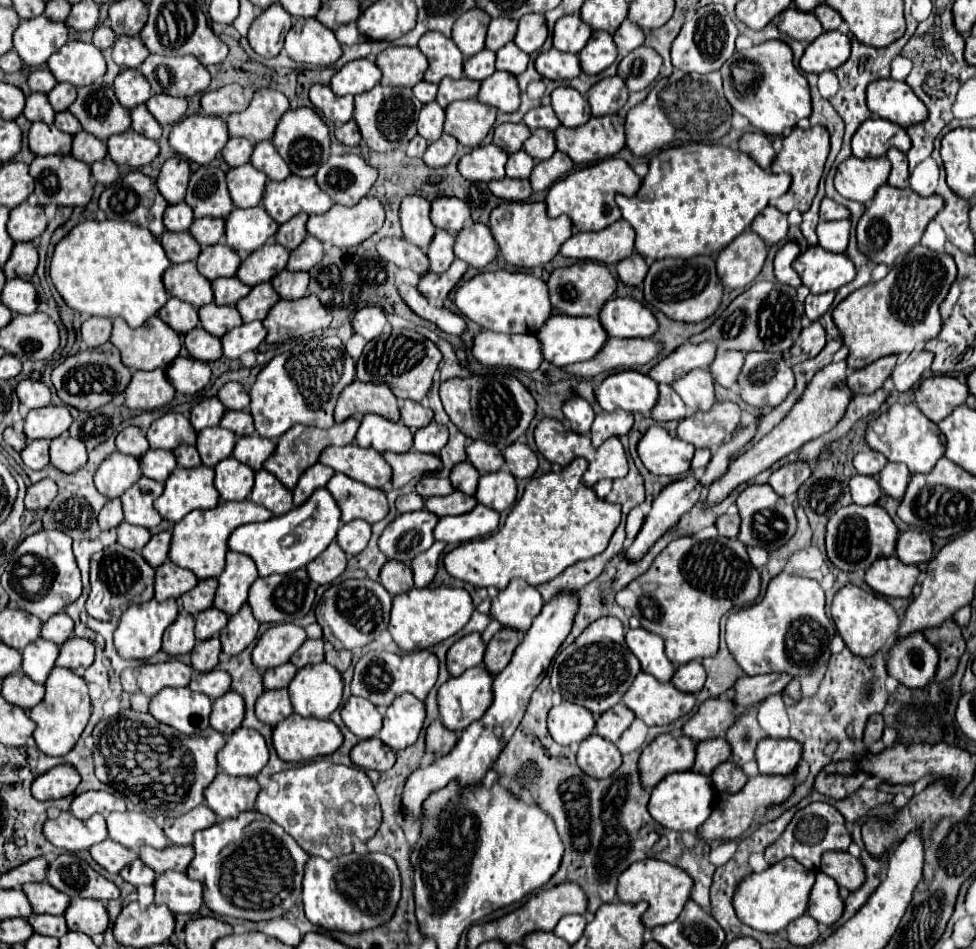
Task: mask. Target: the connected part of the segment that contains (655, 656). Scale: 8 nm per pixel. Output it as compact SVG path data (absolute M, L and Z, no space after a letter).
M629 629L625 637L631 653L639 659L641 669L645 673L651 673L657 681L669 681L675 673L673 663L669 663L665 651L663 651L663 639L655 633L649 633L647 629Z

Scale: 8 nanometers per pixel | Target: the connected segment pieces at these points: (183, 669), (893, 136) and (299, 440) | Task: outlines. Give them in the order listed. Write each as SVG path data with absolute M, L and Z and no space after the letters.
M169 659L165 663L155 663L155 665L141 665L137 683L139 689L147 695L153 697L159 689L163 687L187 687L191 679L191 667L177 659Z
M871 117L859 125L851 141L853 155L859 159L867 157L883 157L889 147L897 147L907 153L911 149L911 139L903 127L891 123L887 119Z
M349 417L347 421L343 421L343 423L339 423L339 425L333 425L331 429L317 429L317 427L307 427L307 425L299 425L299 423L297 423L297 425L291 427L285 435L279 437L275 453L271 455L271 459L267 459L267 463L263 463L263 467L265 467L269 473L273 473L285 487L293 489L295 483L297 483L297 479L301 477L301 473L317 461L317 457L321 455L321 451L323 451L325 447L329 447L329 445L349 445L349 443L353 443L357 429L359 429L359 419L355 419L355 417Z

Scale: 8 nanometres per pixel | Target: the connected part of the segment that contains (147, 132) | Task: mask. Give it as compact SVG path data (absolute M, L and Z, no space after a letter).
M139 105L139 107L131 109L131 119L133 119L131 129L139 131L141 135L145 135L149 139L155 139L155 141L161 137L161 125L157 123L157 119L149 113L149 109L145 105Z

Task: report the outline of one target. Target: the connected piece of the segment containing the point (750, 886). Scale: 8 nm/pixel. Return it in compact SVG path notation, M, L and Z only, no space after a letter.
M783 859L765 869L763 873L751 873L747 879L743 879L739 891L735 893L733 907L737 911L737 917L745 925L759 929L763 933L779 933L791 921L795 921L807 911L809 891L813 883L815 883L815 871L807 871L793 859Z

